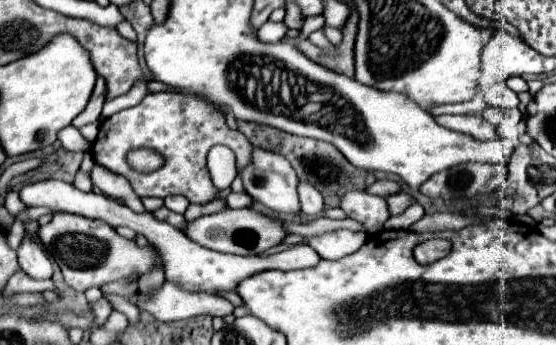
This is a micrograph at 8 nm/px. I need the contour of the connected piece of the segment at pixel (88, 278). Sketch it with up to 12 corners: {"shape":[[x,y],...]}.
{"shape":[[54,214],[36,236],[78,292],[162,266],[102,220]]}

